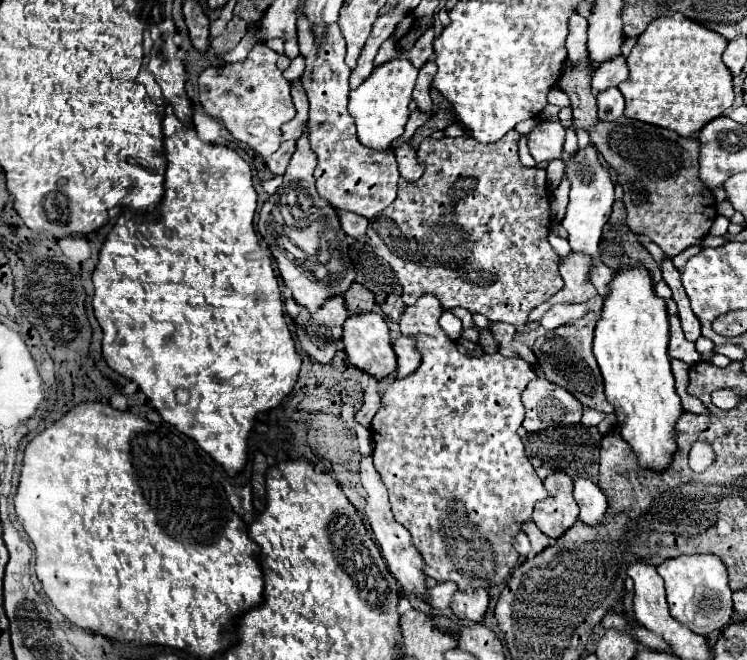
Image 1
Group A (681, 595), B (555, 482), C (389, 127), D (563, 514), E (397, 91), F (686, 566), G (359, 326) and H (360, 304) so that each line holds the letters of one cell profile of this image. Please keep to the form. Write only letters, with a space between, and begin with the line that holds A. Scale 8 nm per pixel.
A F
B D
C E
G
H

